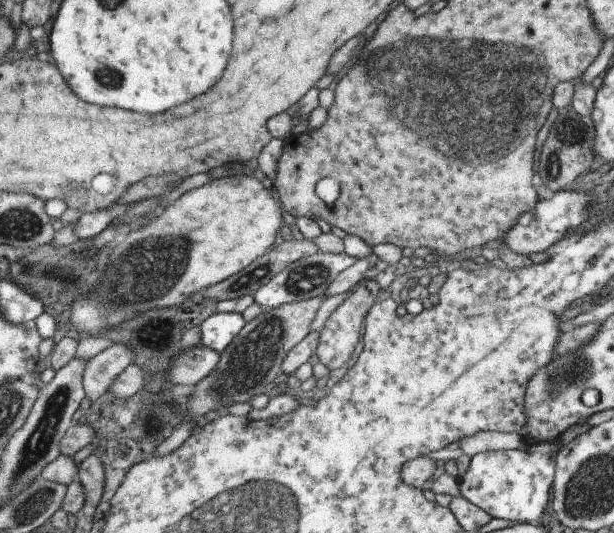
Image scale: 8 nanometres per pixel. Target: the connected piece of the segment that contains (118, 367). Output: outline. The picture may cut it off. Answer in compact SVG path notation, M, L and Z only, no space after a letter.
M114 343L88 361L84 372L84 387L90 401L99 400L111 389L114 376L118 375L134 359L131 347Z

